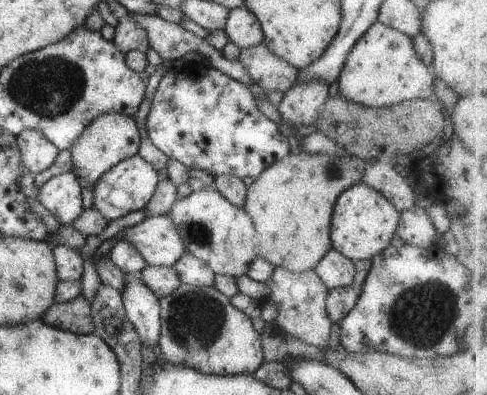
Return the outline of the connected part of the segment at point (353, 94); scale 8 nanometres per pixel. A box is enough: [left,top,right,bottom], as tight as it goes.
[338,21,436,107]

